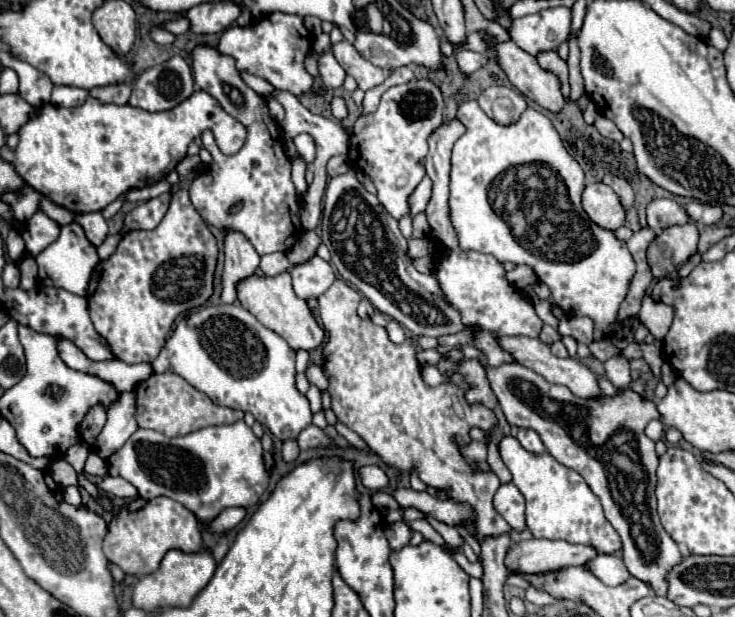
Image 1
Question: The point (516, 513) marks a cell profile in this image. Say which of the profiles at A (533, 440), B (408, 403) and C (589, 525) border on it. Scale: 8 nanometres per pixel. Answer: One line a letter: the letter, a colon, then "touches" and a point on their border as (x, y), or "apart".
A: apart
B: touches (496, 509)
C: touches (524, 500)

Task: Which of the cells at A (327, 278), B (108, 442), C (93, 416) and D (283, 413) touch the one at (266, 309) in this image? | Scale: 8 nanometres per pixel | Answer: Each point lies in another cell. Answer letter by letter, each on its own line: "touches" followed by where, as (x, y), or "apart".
A: touches (294, 291)
B: apart
C: apart
D: touches (266, 326)

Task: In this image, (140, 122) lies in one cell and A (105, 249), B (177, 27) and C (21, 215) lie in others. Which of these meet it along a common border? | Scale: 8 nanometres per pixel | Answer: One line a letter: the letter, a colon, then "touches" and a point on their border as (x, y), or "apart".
A: apart
B: apart
C: touches (34, 189)

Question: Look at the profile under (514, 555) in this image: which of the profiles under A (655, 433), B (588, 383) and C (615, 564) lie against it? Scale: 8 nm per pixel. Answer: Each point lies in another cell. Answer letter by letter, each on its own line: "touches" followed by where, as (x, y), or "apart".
A: apart
B: apart
C: touches (592, 559)

